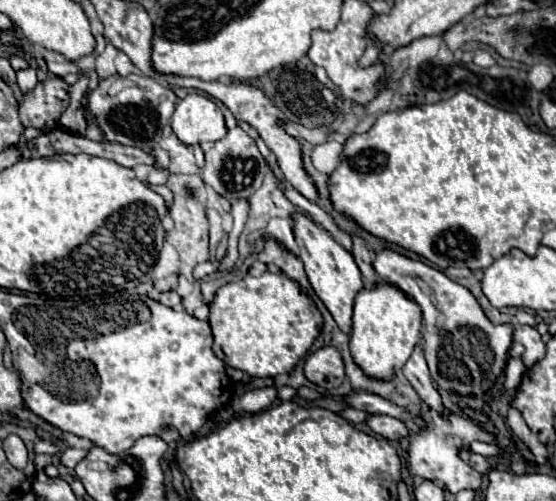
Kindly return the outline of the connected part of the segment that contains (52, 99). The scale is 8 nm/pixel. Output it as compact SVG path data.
M56 76L56 78L50 78L50 80L38 82L34 92L24 96L24 102L20 104L20 120L22 120L24 126L34 126L34 128L40 128L40 130L44 130L46 126L52 128L66 106L68 106L68 84L62 78Z

